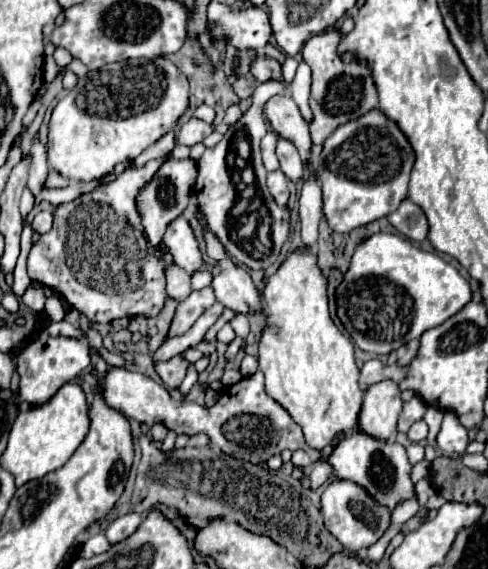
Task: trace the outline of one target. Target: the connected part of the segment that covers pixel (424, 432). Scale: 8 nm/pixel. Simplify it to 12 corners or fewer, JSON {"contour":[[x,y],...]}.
{"contour":[[414,422],[408,430],[412,442],[424,442],[428,436],[428,424]]}

